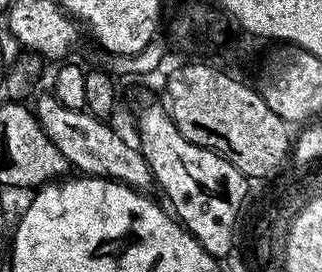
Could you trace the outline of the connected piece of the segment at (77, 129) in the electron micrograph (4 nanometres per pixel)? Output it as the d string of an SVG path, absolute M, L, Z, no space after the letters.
M48 95L40 99L36 105L33 105L33 112L39 118L41 127L45 131L45 135L49 135L49 139L53 139L53 143L57 143L57 151L61 151L61 155L65 155L68 166L75 165L80 174L91 177L110 177L112 181L120 181L123 185L128 185L140 191L150 190L153 185L153 176L149 163L143 158L142 148L130 145L121 134L106 121L98 121L98 119L88 113L86 109L70 109L59 102L59 98L54 95Z

